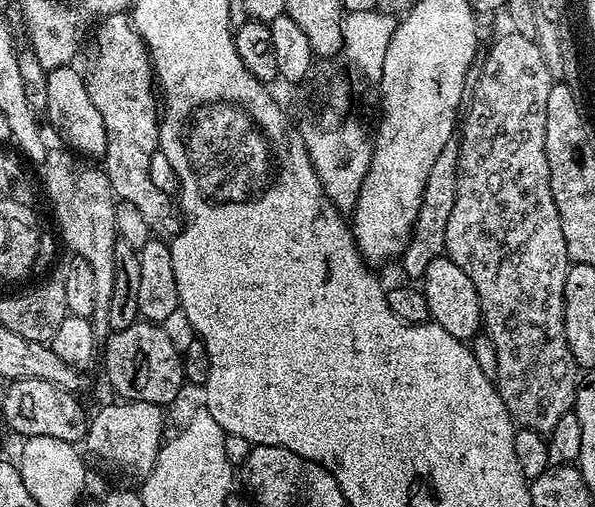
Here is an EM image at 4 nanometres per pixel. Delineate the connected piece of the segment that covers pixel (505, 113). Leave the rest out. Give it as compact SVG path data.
M507 32L492 47L488 50L488 59L484 62L484 67L480 70L480 75L476 78L476 91L471 91L470 101L467 103L466 109L462 114L462 121L458 126L458 141L460 143L460 151L458 152L458 192L456 193L456 199L454 200L454 212L450 212L450 220L446 220L446 244L444 245L444 254L453 262L458 264L458 268L462 268L462 272L466 272L466 276L470 276L470 284L474 284L474 288L478 292L478 300L480 301L480 317L482 319L483 329L490 336L490 340L494 340L494 348L498 348L498 372L494 379L496 383L496 390L502 396L502 400L506 404L506 408L510 412L513 423L517 427L525 430L533 430L539 434L545 436L551 434L554 424L558 424L558 420L562 420L562 416L569 413L575 407L576 404L576 387L578 385L578 367L574 356L570 352L570 348L566 344L566 328L564 327L564 293L566 292L566 276L568 275L568 268L570 265L570 259L566 252L566 236L562 236L562 220L558 216L558 204L554 204L554 196L550 192L550 168L548 167L548 161L546 160L546 96L550 96L550 88L554 84L554 75L548 71L548 65L545 58L542 56L542 52L538 48L538 44L535 40L522 36L515 32Z

